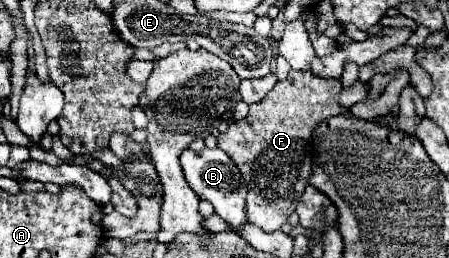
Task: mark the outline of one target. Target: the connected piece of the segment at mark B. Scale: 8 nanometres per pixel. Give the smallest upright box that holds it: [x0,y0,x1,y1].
[181,147,247,227]

